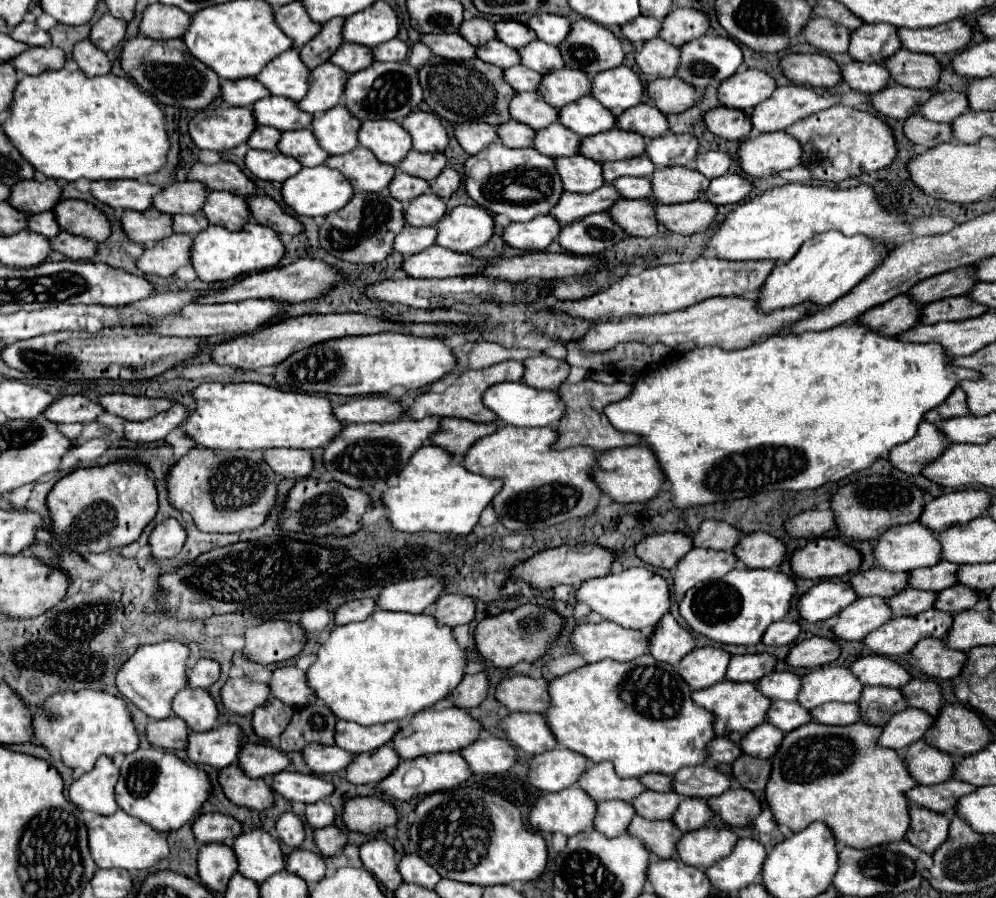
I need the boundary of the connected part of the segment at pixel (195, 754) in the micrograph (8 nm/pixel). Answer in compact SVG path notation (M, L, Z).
M224 724L204 734L190 734L186 742L188 760L194 764L208 764L224 768L236 764L242 744L242 730L236 724Z

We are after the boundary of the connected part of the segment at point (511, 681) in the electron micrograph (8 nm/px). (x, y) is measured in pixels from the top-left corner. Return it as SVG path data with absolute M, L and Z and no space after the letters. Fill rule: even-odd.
M512 676L498 684L496 700L510 712L538 712L544 714L550 708L548 682L544 678Z

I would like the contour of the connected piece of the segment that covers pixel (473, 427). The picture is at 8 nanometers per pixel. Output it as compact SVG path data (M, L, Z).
M442 418L442 428L438 436L434 436L430 442L448 448L448 452L452 452L454 456L464 456L476 440L496 432L498 424L500 420L490 424L480 424L464 418Z

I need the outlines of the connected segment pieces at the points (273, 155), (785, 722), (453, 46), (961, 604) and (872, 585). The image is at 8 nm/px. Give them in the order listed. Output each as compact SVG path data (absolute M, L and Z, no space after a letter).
M248 150L246 168L260 180L266 182L284 182L286 178L294 176L302 164L290 156L282 156L280 152L266 152L266 150Z
M772 702L768 710L768 722L782 732L790 732L810 722L808 710L802 710L798 702Z
M422 34L420 42L426 44L434 56L448 60L474 58L476 48L468 44L460 34Z
M954 584L954 586L936 594L934 608L942 610L942 612L956 614L956 612L964 612L964 610L974 608L976 602L978 602L978 592L974 592L962 584Z
M870 568L858 572L850 578L850 586L858 596L880 596L890 598L906 588L908 574L904 572L882 572L880 568Z

